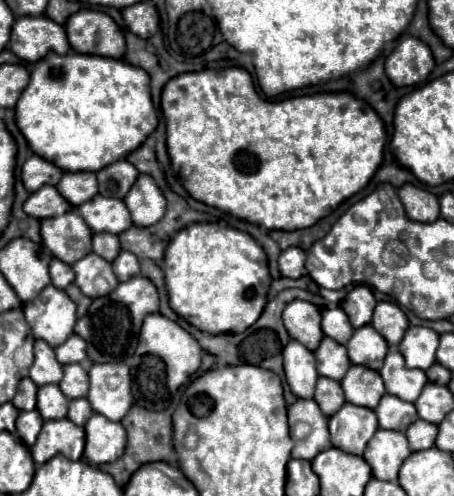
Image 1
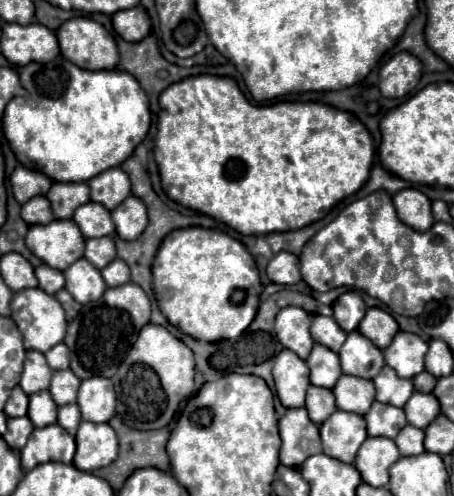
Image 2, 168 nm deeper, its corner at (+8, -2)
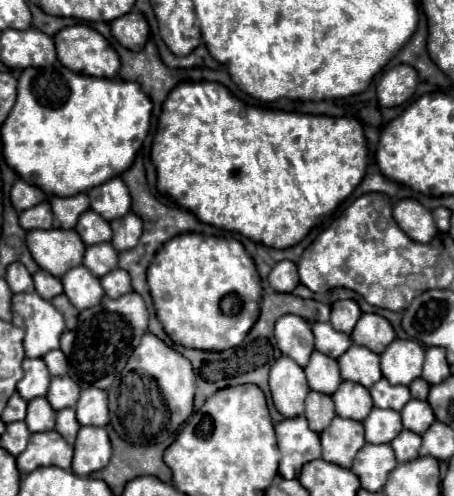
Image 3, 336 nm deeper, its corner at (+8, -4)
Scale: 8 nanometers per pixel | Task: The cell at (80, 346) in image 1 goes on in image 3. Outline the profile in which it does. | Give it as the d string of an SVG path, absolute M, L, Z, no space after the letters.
M62 350L48 352L44 356L44 362L46 362L46 366L48 366L48 370L50 370L52 376L64 376L68 372L68 362L66 362Z

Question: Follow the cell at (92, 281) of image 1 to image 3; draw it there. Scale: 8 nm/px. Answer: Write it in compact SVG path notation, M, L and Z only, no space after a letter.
M76 266L68 270L62 276L62 284L64 284L64 294L78 310L96 306L104 296L100 280L86 266Z

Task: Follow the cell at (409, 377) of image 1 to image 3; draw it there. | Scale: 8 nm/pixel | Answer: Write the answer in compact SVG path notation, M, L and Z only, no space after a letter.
M386 378L376 382L370 388L374 406L378 408L392 408L392 410L402 410L402 406L412 398L408 386L392 386Z

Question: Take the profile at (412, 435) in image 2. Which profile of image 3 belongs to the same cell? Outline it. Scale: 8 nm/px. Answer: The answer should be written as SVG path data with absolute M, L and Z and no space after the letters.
M402 430L402 432L390 442L390 446L394 448L398 462L408 462L408 460L418 458L420 442L422 442L422 436L420 436L420 434L416 434L416 432L412 432L412 430Z

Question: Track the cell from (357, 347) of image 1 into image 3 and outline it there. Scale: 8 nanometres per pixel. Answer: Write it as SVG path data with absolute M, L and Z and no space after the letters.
M352 344L338 358L338 364L340 364L340 374L344 380L358 382L366 388L370 388L374 382L378 382L382 378L380 356L358 344Z

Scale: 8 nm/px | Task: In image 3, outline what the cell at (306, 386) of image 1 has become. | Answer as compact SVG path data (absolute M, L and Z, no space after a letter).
M288 356L274 362L270 370L270 392L276 410L284 418L304 414L304 398L310 392L304 370Z

